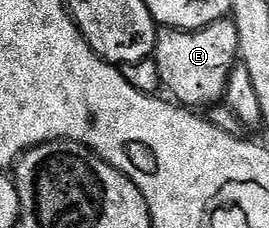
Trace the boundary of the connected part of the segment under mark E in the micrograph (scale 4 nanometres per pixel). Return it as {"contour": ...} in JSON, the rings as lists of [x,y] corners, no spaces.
{"contour":[[[225,17],[198,31],[161,30],[156,37],[154,58],[163,90],[168,90],[167,94],[177,104],[189,109],[208,109],[223,100],[228,78],[238,62],[239,53],[238,29],[232,24],[231,18]]]}

